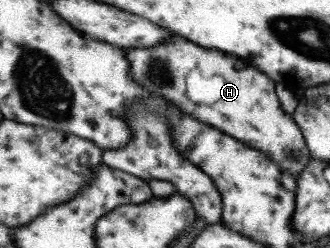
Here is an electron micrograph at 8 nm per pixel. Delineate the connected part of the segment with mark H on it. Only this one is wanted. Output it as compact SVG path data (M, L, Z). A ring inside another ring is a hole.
M178 37L172 43L162 43L158 47L130 49L128 59L132 63L132 75L148 91L160 91L158 95L164 95L168 101L182 107L188 115L192 115L208 125L220 127L228 135L246 143L248 147L266 153L284 171L292 171L294 175L299 175L313 161L313 155L307 146L303 131L293 116L283 108L277 94L277 82L265 75L252 60L238 56L232 57L225 51L204 49L204 47L200 47L200 44L188 41L184 37Z

